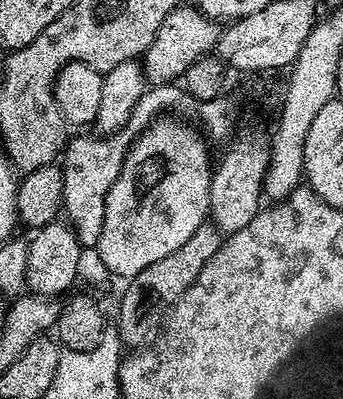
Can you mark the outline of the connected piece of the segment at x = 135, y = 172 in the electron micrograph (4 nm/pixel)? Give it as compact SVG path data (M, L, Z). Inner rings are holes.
M168 118L153 121L133 142L114 186L110 186L104 199L106 214L102 222L102 234L95 248L113 277L137 276L142 270L146 270L146 266L166 258L166 254L174 254L174 250L178 250L178 246L182 246L186 238L190 238L190 234L194 234L194 230L198 230L198 226L202 226L209 219L208 199L214 160L208 157L205 133L200 133L187 119L166 119Z

